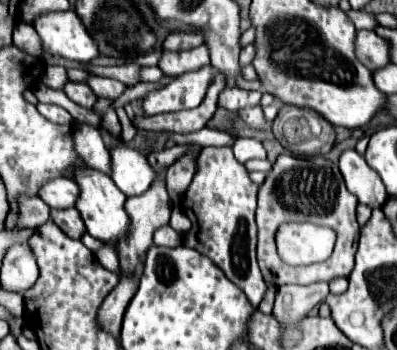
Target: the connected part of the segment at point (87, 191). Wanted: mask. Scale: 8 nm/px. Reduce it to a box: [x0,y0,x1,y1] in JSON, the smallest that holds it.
[72,166,130,244]

